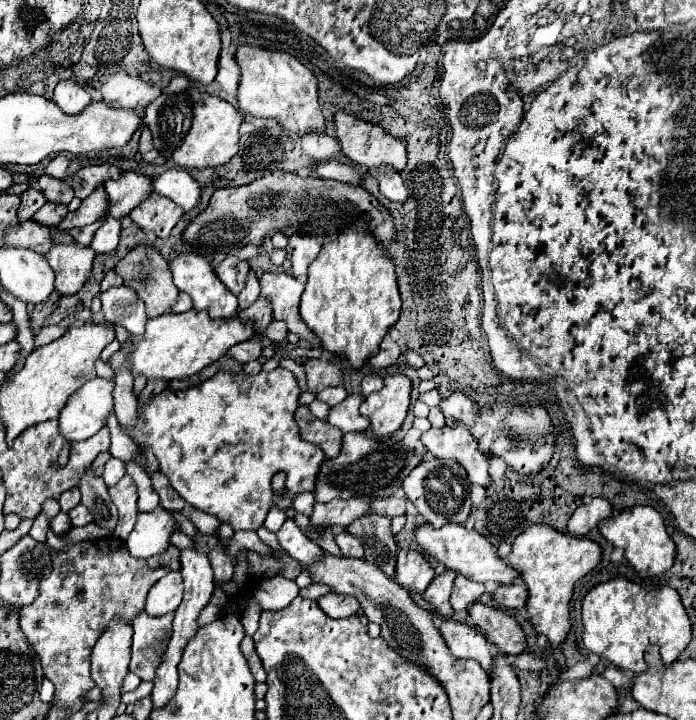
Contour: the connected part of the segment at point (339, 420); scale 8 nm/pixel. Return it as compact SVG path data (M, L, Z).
M360 394L348 396L342 404L336 404L336 406L330 408L330 414L328 414L326 422L330 426L340 428L342 434L348 434L348 432L364 432L368 428L368 420L358 414L360 402L362 402L362 396Z

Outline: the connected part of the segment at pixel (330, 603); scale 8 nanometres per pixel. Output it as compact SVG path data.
M326 594L322 600L318 600L318 606L330 616L330 618L348 618L358 614L360 604L354 600L354 596L342 596L342 594Z

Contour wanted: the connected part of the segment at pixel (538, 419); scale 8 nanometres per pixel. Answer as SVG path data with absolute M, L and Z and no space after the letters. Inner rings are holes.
M454 392L450 398L440 402L440 410L444 412L446 422L464 422L484 452L494 452L496 456L504 458L504 462L520 474L536 474L552 458L552 422L546 410L540 406L522 408L514 404L498 404L472 410L468 406L468 398Z

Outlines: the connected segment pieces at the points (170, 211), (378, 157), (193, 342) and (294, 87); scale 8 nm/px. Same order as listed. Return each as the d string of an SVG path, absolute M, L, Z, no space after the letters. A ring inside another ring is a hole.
M152 192L130 212L130 218L144 232L154 232L158 238L168 238L170 230L176 226L182 214L184 210L176 206L170 198Z
M336 112L334 114L334 124L338 128L338 140L342 146L344 156L352 158L352 162L358 162L362 166L366 166L368 170L376 170L380 164L388 164L394 170L402 170L406 166L406 146L402 140L386 134L380 126L364 122L352 114L346 112Z
M188 310L184 314L156 316L154 320L146 322L144 334L138 336L132 334L130 340L120 346L120 350L108 360L108 366L116 374L124 364L130 364L132 378L138 376L144 376L146 380L186 378L200 372L208 364L216 362L220 356L226 354L230 346L250 340L252 336L254 336L252 326L242 324L238 316L232 320L210 320L206 312L196 312L196 310Z
M252 46L236 50L236 62L242 70L238 86L238 108L256 118L274 118L282 128L296 136L308 132L322 134L326 130L322 110L318 106L318 88L314 74L286 52L272 52Z

